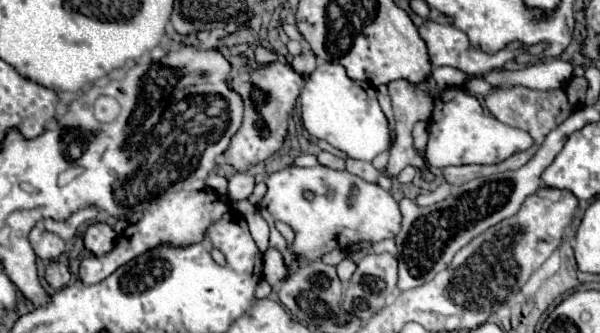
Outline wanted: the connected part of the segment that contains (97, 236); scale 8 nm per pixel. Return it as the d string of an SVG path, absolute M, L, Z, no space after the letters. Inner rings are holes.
M106 222L90 224L86 234L84 234L86 250L96 254L96 256L102 256L102 254L110 252L114 248L114 240L116 240L116 232Z

